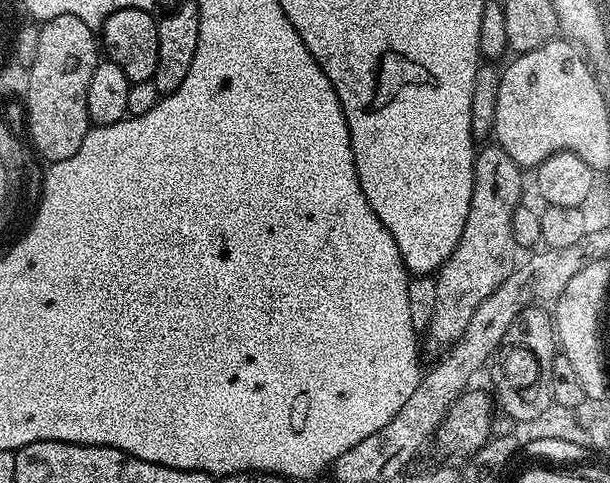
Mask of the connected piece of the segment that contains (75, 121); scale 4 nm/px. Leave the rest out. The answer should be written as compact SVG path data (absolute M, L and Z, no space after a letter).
M57 16L54 20L42 22L38 30L25 125L35 148L46 157L47 163L52 163L68 160L68 156L84 144L84 136L90 131L88 84L92 84L92 72L100 61L100 42L84 20L75 21L74 18Z

